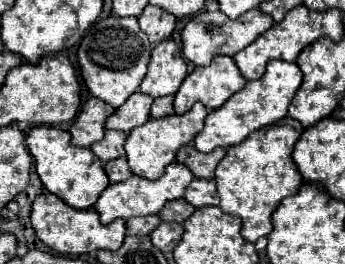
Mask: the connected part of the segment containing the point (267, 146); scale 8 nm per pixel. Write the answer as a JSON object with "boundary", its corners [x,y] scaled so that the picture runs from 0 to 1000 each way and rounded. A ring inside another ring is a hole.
{"boundary":[[[823,443],[794,473],[736,496],[696,549],[667,557],[655,595],[626,633],[620,686],[643,754],[638,792],[701,830],[701,898],[725,920],[742,920],[748,898],[788,883],[788,807],[823,746],[852,739],[881,693],[858,617],[846,610],[846,564],[875,496],[881,481],[858,451]]]}

